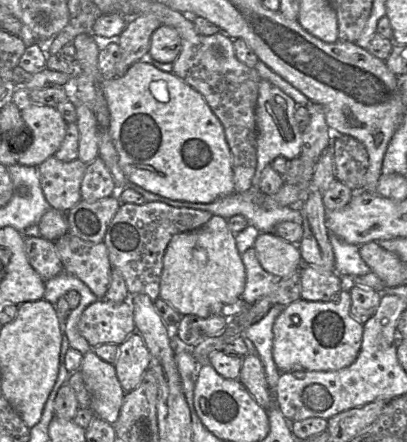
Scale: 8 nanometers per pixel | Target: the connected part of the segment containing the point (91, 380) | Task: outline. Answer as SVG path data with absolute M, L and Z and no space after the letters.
M90 350L83 355L79 371L91 395L91 409L95 416L114 424L126 395L118 380L115 365Z

